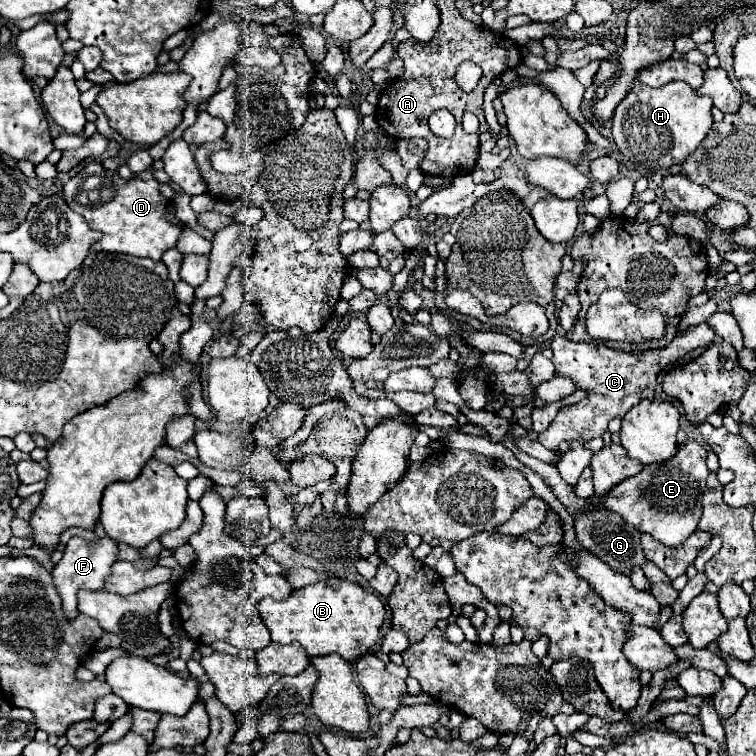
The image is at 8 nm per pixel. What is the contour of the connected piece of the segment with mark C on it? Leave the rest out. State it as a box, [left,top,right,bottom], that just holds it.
[540,322,712,450]

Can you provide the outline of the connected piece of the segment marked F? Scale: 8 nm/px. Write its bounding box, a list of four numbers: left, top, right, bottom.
[52,538,118,620]

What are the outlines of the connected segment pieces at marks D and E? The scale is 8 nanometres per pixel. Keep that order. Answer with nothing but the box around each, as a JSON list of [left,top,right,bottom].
[[64,162,184,260],[602,440,710,546]]

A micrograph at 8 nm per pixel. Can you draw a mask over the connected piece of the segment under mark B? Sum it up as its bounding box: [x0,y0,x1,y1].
[258,578,386,662]

